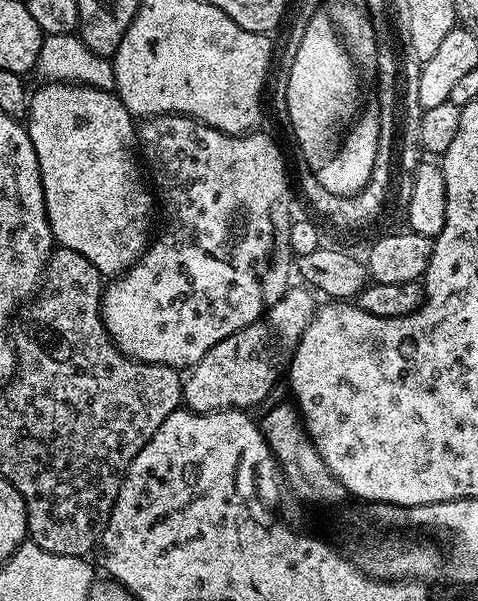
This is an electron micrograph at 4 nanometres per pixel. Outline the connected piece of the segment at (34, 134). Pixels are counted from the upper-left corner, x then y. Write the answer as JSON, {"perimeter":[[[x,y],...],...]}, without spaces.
{"perimeter":[[[48,82],[31,95],[26,129],[38,156],[53,239],[86,256],[101,276],[123,274],[143,256],[154,234],[154,194],[144,190],[140,179],[138,126],[132,113],[112,90]]]}

